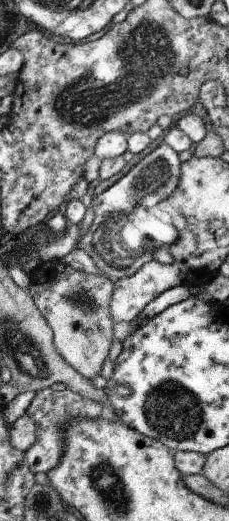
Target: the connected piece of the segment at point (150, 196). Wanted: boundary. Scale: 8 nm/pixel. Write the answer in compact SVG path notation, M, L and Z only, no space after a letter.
M163 142L145 158L141 158L139 163L103 194L94 197L93 224L76 248L85 250L101 273L111 280L130 278L143 264L154 261L152 248L178 241L179 234L175 226L153 222L157 218L151 218L149 208L163 202L176 190L181 164L178 153Z

